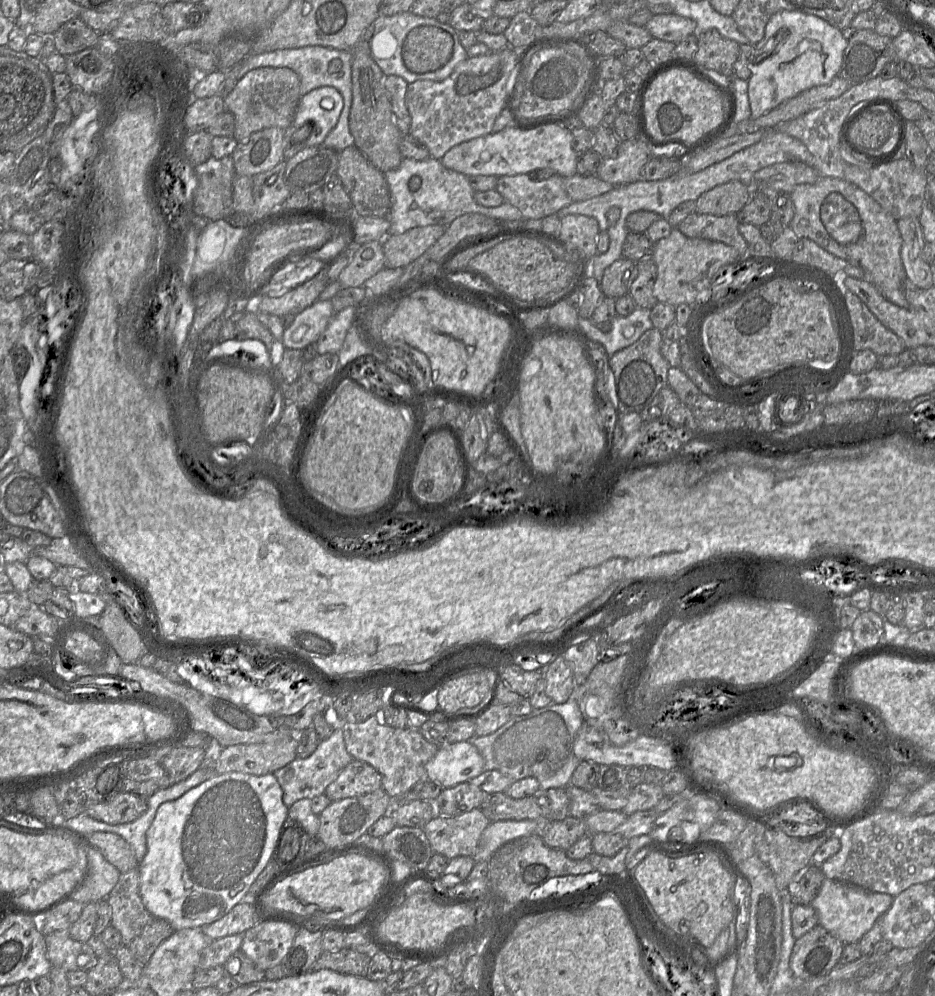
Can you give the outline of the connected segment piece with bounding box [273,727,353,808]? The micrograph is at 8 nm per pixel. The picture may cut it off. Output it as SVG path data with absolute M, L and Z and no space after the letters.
M338 727L327 739L320 741L316 750L309 757L304 759L296 757L286 766L273 772L283 790L283 803L289 808L300 799L312 799L324 794L327 786L352 760L352 756L345 747L343 730Z

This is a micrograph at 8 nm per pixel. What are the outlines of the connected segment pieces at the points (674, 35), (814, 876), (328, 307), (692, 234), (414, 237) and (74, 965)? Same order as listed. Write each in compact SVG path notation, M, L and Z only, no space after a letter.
M654 14L645 28L653 38L676 44L695 32L696 22L677 14Z
M812 863L787 886L793 905L808 905L818 895L825 879L821 868Z
M316 300L297 314L292 324L285 329L279 349L303 350L314 344L326 329L335 314L331 300Z
M694 212L677 229L686 237L720 242L735 248L739 254L747 251L747 243L739 232L736 214L714 216Z
M428 225L389 235L382 241L385 268L404 268L423 255L445 232L446 226Z
M46 935L47 957L52 967L60 967L67 972L89 971L98 961L93 949L84 942L69 936Z

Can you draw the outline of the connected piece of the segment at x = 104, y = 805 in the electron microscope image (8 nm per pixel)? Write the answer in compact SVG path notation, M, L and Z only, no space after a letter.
M119 792L107 801L90 804L86 814L108 824L122 824L134 821L146 809L147 797L134 792Z

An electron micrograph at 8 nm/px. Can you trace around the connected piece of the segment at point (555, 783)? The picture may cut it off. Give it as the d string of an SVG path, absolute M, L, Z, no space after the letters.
M574 689L566 702L551 703L546 707L533 709L527 715L513 715L492 734L475 735L470 741L484 758L486 770L497 770L515 781L535 777L539 780L541 791L566 788L580 762L574 755L574 740L583 723Z

